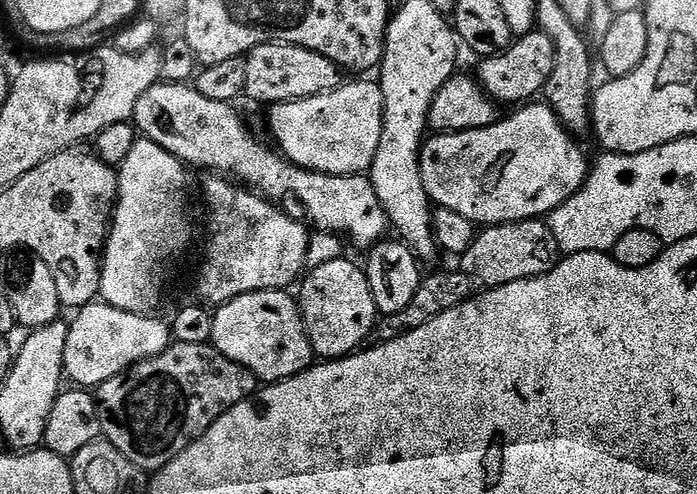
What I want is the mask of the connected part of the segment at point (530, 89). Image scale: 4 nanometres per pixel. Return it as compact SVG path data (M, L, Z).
M533 30L525 36L513 39L504 52L483 57L479 64L480 87L501 105L520 106L543 93L550 78L550 70L554 70L554 44L546 33Z

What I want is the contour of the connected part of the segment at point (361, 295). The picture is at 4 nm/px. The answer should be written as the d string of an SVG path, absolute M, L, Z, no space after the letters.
M348 259L322 262L322 266L307 273L299 285L298 303L304 329L313 353L324 362L353 355L365 343L363 340L373 335L378 319L374 294L370 294L368 273L361 265L359 268Z

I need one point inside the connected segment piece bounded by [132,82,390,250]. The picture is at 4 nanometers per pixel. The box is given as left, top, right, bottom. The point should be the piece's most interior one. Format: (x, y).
(212, 135)

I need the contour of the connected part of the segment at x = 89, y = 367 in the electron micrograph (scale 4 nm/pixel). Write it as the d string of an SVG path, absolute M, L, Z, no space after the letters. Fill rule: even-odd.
M93 302L75 313L76 321L68 324L68 337L66 338L66 354L64 355L64 371L67 379L73 385L85 390L95 390L102 382L122 374L127 368L133 368L135 364L141 364L144 360L154 358L162 354L168 345L173 343L172 330L167 323L155 320L155 315L141 314L139 312L127 312L118 310L103 302Z

